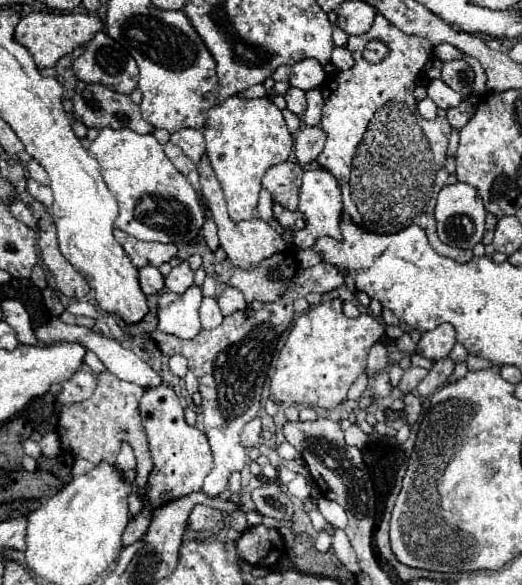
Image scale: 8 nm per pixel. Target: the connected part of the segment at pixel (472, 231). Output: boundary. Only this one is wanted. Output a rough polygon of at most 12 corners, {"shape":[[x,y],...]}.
{"shape":[[472,185],[438,193],[440,241],[472,249],[484,235],[486,209]]}

